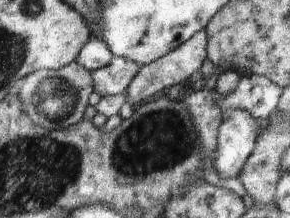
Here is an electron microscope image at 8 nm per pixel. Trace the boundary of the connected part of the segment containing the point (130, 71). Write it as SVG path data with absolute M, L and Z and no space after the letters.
M116 56L110 66L93 72L96 81L94 88L101 97L125 94L137 77L137 73L142 71L142 67L142 64L139 65L133 60Z

